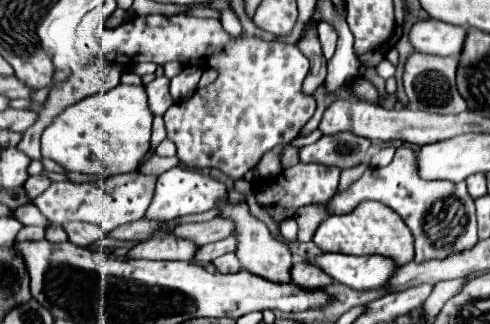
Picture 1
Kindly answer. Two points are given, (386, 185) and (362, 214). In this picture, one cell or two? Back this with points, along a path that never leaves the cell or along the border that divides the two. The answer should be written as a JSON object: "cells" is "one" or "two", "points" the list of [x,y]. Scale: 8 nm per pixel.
{"cells":"two","points":[[329,215],[350,213],[363,201],[378,201],[386,204],[386,206],[389,206],[400,215],[400,218],[404,220],[414,238]]}

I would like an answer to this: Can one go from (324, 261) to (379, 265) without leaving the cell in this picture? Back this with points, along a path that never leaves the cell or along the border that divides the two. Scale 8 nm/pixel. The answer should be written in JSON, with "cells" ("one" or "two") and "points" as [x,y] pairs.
{"cells":"one","points":[[353,281]]}

